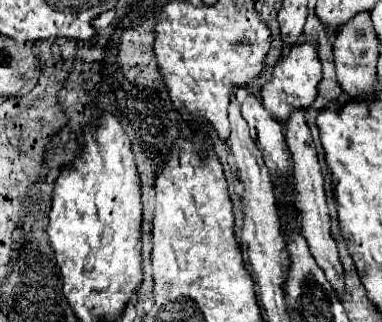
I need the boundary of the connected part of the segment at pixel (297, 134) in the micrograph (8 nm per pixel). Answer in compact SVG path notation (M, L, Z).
M299 107L295 109L289 119L283 123L285 127L285 143L287 143L287 151L291 155L293 161L293 171L291 171L291 179L293 179L293 191L295 191L295 205L299 209L299 219L301 219L301 229L303 229L303 237L307 237L307 245L317 261L317 265L327 273L327 279L331 281L331 285L335 287L337 293L343 293L343 267L339 261L339 253L337 253L337 243L333 241L331 233L329 233L329 209L325 203L325 189L323 189L323 175L317 163L317 151L315 151L315 143L311 139L309 127L305 123L305 109Z

